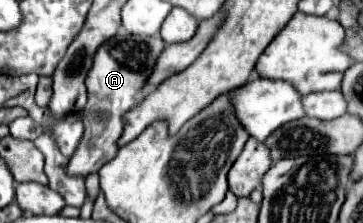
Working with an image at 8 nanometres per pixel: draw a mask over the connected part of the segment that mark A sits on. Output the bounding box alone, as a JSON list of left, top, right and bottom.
[68,32,164,176]

